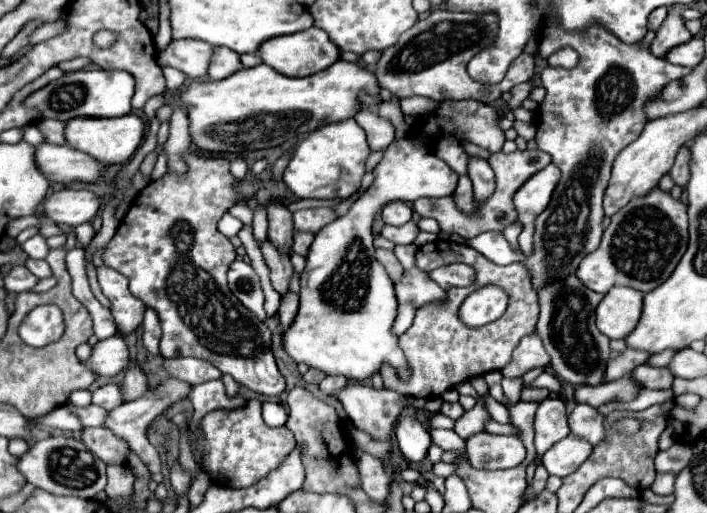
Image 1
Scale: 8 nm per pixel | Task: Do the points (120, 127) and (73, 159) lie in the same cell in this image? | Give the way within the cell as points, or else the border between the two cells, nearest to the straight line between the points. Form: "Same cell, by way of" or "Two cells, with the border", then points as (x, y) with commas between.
Two cells, with the border (65, 145), (93, 156), (98, 162), (105, 164), (105, 167)

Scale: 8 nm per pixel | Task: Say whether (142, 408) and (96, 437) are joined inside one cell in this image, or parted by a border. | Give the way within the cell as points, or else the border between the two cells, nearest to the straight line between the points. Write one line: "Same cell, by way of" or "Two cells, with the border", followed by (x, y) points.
Two cells, with the border (105, 427), (109, 428), (116, 436), (123, 438), (125, 440), (125, 443), (127, 443), (127, 445), (130, 445), (130, 448), (132, 450)

